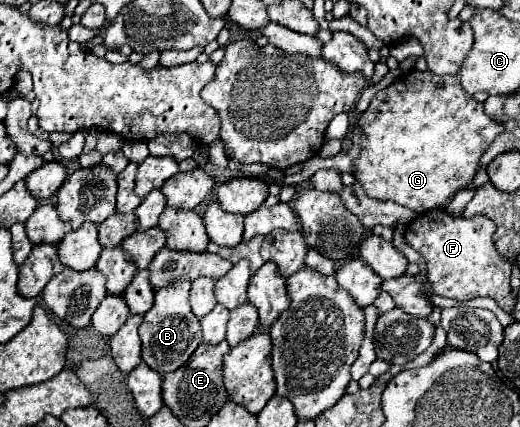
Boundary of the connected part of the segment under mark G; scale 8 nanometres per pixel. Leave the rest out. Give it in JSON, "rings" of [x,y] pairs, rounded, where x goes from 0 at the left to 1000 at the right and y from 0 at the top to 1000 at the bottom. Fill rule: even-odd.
{"rings":[[[802,162],[729,213],[690,293],[706,326],[683,377],[683,419],[710,461],[756,471],[802,499],[852,485],[879,447],[902,438],[933,349],[967,311],[967,297],[933,269],[929,241],[890,213],[877,178]]]}

